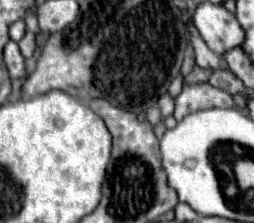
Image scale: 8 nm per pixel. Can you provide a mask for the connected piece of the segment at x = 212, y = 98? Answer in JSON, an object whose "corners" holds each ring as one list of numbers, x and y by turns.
{"corners":[[208,82,184,84,182,92,176,96,174,118,182,120,184,116,204,108,234,108,234,98]]}

